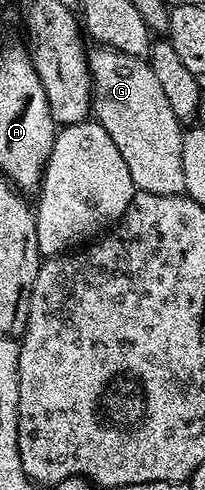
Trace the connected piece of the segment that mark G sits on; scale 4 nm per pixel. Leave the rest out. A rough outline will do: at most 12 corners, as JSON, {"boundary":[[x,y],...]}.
{"boundary":[[88,53],[94,119],[136,189],[184,193],[184,127],[150,63]]}

